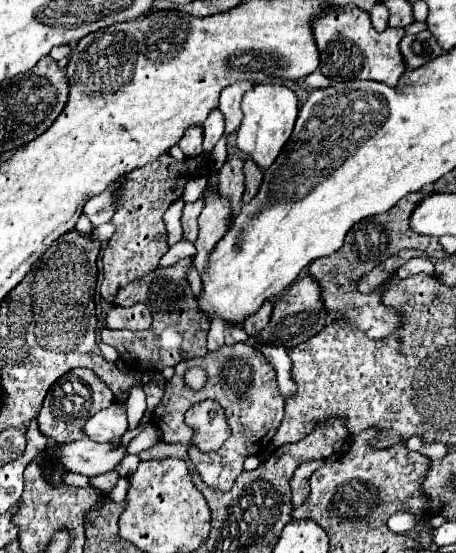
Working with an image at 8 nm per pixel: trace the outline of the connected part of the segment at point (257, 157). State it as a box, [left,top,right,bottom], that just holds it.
[236,85,298,169]

